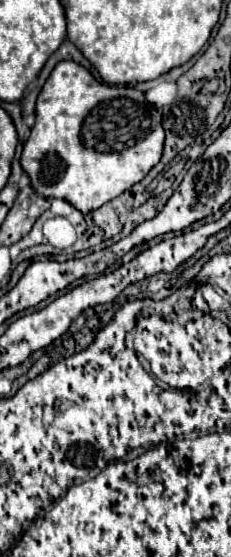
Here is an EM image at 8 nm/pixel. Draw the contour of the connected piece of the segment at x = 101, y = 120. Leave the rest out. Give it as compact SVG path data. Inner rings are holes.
M62 61L52 69L42 91L38 93L36 123L24 143L20 165L28 173L30 185L38 195L46 199L64 199L74 209L90 213L144 179L144 175L160 161L162 145L162 115L144 99L142 91L124 85L116 87L100 83L82 65Z

